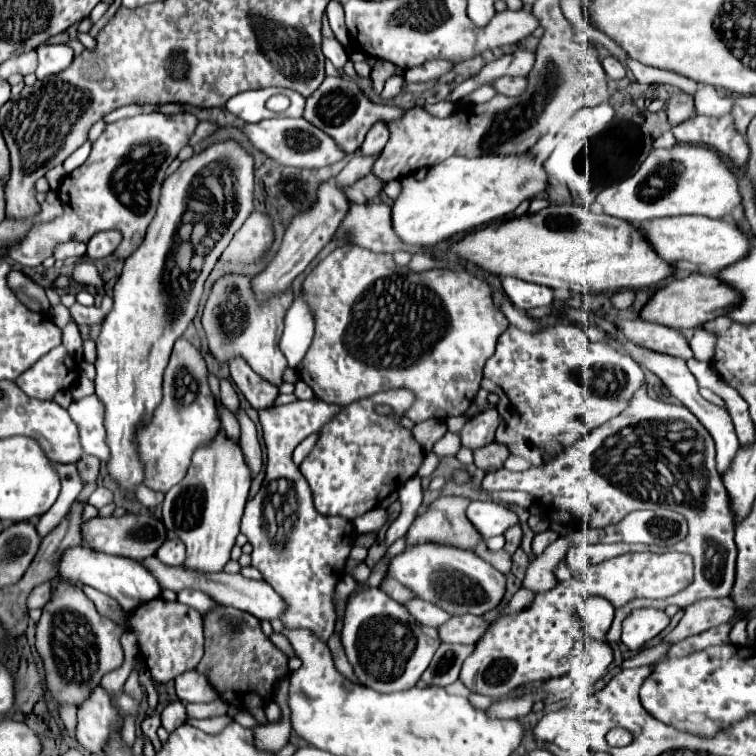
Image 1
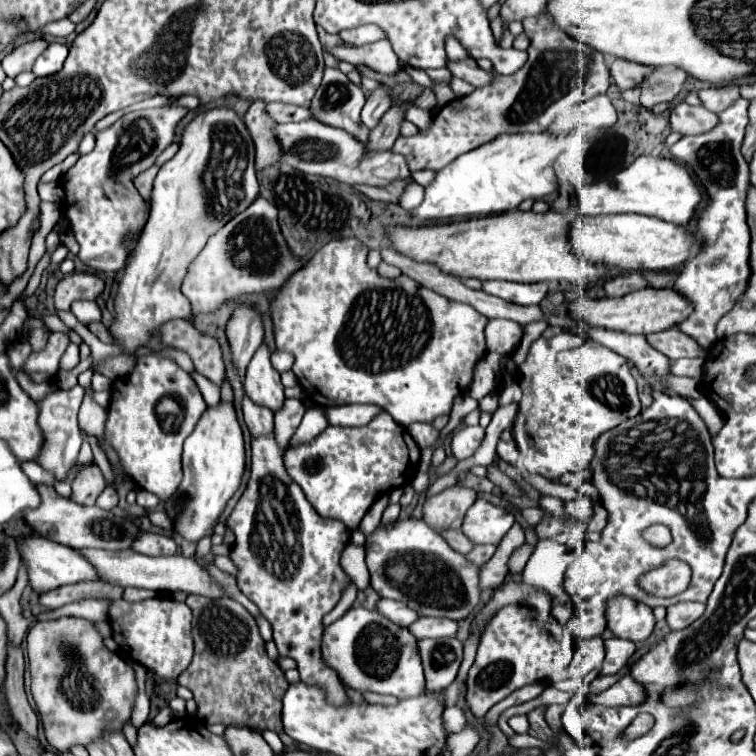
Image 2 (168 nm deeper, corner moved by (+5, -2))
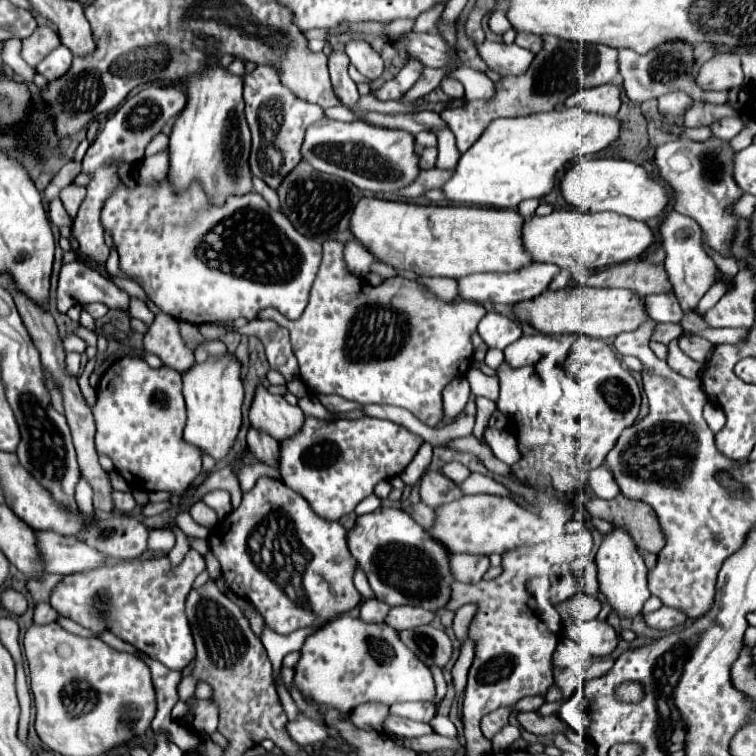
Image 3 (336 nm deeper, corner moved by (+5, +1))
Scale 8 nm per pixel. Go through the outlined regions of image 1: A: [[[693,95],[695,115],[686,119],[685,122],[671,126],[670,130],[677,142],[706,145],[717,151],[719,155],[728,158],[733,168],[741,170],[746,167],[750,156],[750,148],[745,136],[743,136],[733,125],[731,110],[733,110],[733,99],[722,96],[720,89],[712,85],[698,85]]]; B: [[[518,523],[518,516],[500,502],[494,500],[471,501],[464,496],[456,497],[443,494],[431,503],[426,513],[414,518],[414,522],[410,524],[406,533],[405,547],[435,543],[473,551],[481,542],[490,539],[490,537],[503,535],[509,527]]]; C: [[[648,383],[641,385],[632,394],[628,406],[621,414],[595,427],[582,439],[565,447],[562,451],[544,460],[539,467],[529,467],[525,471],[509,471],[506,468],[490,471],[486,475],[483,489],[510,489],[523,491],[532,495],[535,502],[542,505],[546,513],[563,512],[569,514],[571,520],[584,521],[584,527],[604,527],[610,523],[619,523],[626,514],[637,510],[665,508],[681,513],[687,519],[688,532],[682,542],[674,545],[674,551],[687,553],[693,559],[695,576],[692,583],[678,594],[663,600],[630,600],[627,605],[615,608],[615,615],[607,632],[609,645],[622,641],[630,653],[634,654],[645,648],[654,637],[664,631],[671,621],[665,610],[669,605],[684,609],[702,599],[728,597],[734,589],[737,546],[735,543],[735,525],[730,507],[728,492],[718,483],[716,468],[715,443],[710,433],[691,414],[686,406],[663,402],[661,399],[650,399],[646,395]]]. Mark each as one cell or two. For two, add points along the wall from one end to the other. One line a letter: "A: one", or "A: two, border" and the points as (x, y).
A: two, border (695, 114), (712, 116), (730, 114)
B: two, border (470, 499), (464, 512), (465, 515), (484, 540)
C: two, border (664, 610), (652, 607), (632, 610), (622, 620), (621, 640)

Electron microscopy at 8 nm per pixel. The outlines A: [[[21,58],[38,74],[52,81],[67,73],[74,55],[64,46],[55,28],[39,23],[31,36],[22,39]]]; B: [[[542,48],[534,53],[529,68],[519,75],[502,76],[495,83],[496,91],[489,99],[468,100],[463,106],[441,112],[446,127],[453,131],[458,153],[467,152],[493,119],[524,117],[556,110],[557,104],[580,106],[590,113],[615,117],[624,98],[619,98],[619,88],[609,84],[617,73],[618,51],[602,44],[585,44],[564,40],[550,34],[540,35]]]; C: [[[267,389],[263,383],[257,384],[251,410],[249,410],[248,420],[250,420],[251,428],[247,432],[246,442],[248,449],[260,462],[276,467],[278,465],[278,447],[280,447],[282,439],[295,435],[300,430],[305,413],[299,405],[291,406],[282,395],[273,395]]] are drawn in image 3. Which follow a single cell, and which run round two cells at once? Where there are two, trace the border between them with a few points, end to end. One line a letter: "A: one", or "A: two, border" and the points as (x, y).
A: two, border (61, 42), (47, 54), (35, 68)
B: two, border (608, 84), (579, 89), (564, 101)
C: two, border (251, 426), (253, 425), (269, 433), (279, 443)

